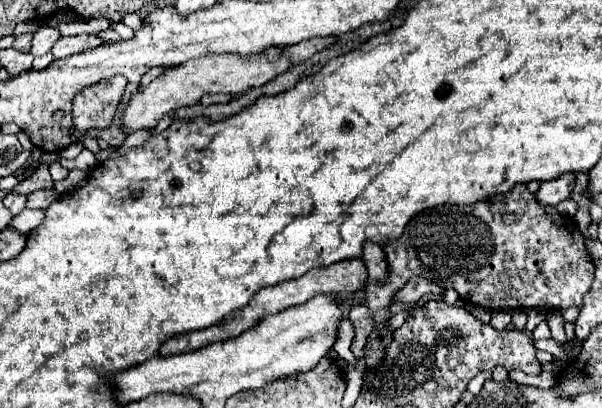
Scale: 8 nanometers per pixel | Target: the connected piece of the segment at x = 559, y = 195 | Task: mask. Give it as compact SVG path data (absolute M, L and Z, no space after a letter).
M565 174L565 176L559 176L557 180L541 182L541 188L537 192L537 200L541 200L541 204L555 206L561 200L567 200L573 188L575 188L575 174Z

